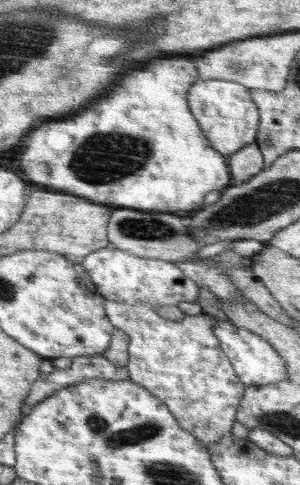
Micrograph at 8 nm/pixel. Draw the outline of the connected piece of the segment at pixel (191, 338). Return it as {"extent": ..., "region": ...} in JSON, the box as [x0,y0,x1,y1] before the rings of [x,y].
{"extent":[106,300,247,446],"region":[[[106,300],[107,315],[112,321],[115,329],[123,331],[123,334],[128,337],[128,372],[129,377],[134,382],[140,383],[145,389],[152,391],[157,398],[160,398],[163,403],[167,404],[171,408],[172,414],[175,416],[177,423],[179,423],[185,430],[192,432],[201,442],[204,442],[205,446],[213,445],[219,437],[227,436],[227,433],[231,432],[233,423],[236,421],[237,408],[242,402],[244,393],[247,391],[246,385],[239,381],[239,378],[235,375],[234,369],[230,364],[229,358],[222,352],[217,335],[213,333],[213,326],[215,326],[215,320],[217,317],[211,314],[201,313],[199,316],[189,316],[185,314],[181,321],[165,320],[158,315],[158,311],[153,309],[151,305],[145,305],[145,303],[119,303],[119,301]]]}

